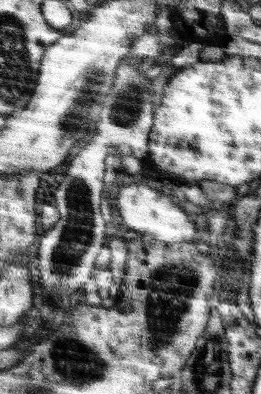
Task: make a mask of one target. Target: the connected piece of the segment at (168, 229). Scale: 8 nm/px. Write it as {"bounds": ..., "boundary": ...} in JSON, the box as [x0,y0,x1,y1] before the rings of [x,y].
{"bounds":[115,181,196,242],"boundary":[[[128,181],[119,190],[115,200],[120,218],[130,230],[136,230],[140,234],[150,234],[150,236],[154,236],[156,240],[162,240],[162,242],[192,242],[194,236],[196,236],[196,226],[184,214],[184,210],[176,202],[166,198],[164,194],[148,187],[144,181],[142,183]]]}

